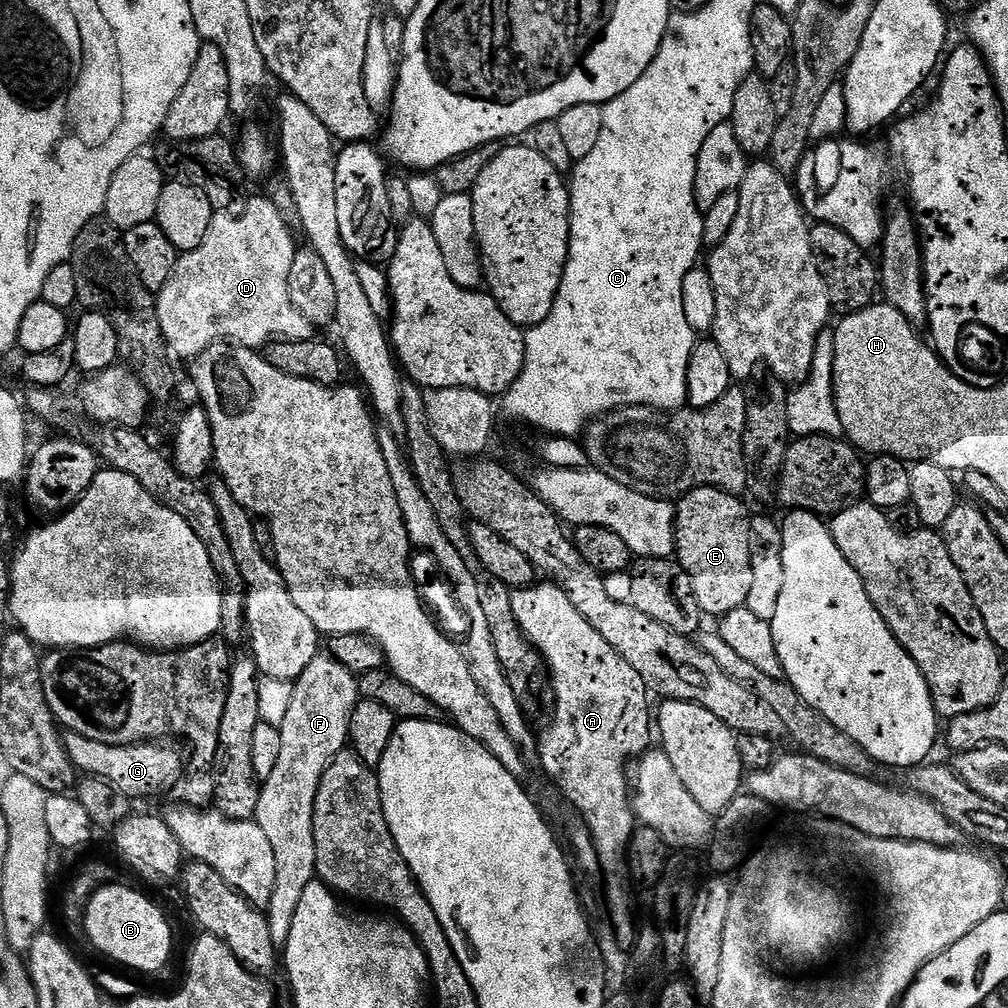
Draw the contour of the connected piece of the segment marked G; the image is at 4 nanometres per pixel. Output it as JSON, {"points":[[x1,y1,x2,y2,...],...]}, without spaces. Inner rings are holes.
{"points":[[65,731,62,736,64,753,84,776,97,776,107,784,113,784,123,796,152,796,176,783,186,760,172,742,145,742,143,744,103,744,94,742,77,732]]}

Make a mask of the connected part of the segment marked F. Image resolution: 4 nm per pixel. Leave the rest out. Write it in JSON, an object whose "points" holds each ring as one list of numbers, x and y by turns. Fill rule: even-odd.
{"points":[[317,654,302,670,302,674,292,684,293,698,290,708,280,725,282,734,282,751,278,763,270,773,270,778,262,781,258,810,254,817,256,824,262,826,266,838,270,838,270,846,274,849,274,863,278,872,274,874,274,909,276,917,271,917,272,938,277,946,288,940,290,926,294,922,294,914,298,910,298,898,302,898,302,890,316,876,316,851,314,850,314,802,318,794,318,786,324,771,330,762,345,751,348,744,348,727,357,700,361,699,358,678,342,662,333,656]]}

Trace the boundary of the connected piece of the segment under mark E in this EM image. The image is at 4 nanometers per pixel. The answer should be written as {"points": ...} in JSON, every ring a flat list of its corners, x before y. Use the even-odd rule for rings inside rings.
{"points":[[695,488,690,490,682,497,679,497,678,503,675,505,676,510,676,547,674,556,678,563,686,570,686,574,690,574,690,586,694,586,694,598,698,598,698,606,701,613,705,617,713,616,719,618,730,614,730,610,738,610,747,605,750,598,750,586,754,583,754,566,750,566,750,522,752,516,746,505,740,501,739,495,731,492,724,492,720,488]]}

